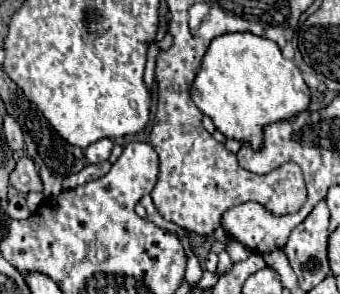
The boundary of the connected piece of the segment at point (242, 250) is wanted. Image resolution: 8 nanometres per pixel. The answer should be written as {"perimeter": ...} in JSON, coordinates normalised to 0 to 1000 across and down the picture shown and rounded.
{"perimeter":[[[688,813],[665,820],[665,854],[671,854],[671,867],[676,867],[682,888],[718,888],[735,867],[735,854],[712,827],[700,827]]]}

